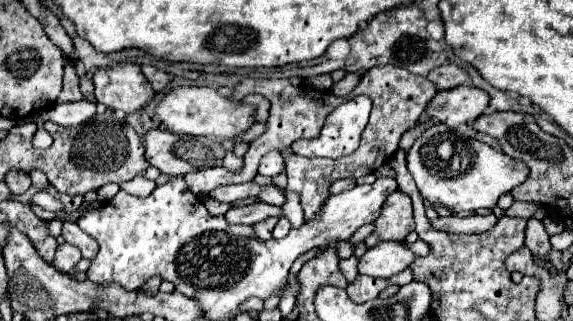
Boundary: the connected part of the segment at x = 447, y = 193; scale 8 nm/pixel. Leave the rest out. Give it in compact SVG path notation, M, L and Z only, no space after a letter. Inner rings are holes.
M436 124L428 128L408 150L408 170L424 200L434 208L446 206L452 212L476 212L480 208L494 208L502 194L512 192L528 178L528 166L522 160L506 156L502 150L460 134L454 128ZM440 148L450 148L446 154Z

